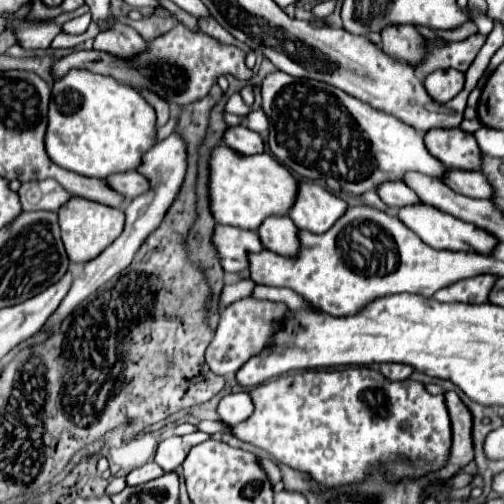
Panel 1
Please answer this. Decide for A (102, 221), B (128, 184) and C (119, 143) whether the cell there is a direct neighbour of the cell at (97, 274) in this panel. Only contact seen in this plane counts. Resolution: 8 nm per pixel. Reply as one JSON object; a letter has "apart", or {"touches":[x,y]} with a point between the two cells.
{"A":{"touches":[113,241]},"B":{"touches":[149,187]},"C":{"touches":[144,154]}}

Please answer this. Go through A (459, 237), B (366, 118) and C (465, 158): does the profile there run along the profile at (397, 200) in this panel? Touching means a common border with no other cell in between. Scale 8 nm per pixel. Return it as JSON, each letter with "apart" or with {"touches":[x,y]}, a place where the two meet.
{"A":{"touches":[407,205]},"B":{"touches":[388,181]},"C":"apart"}

